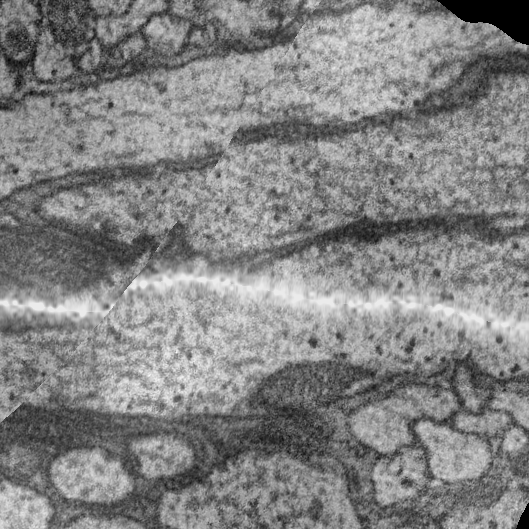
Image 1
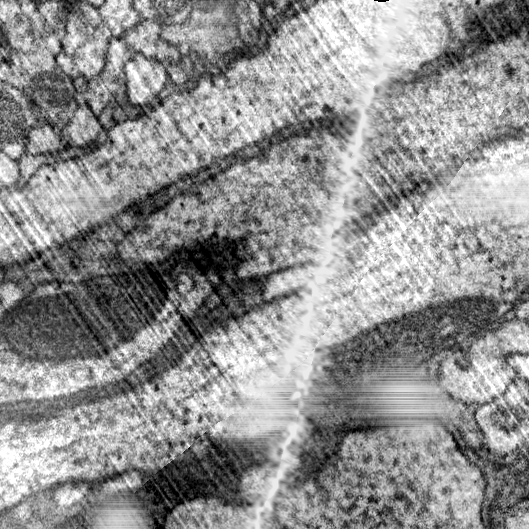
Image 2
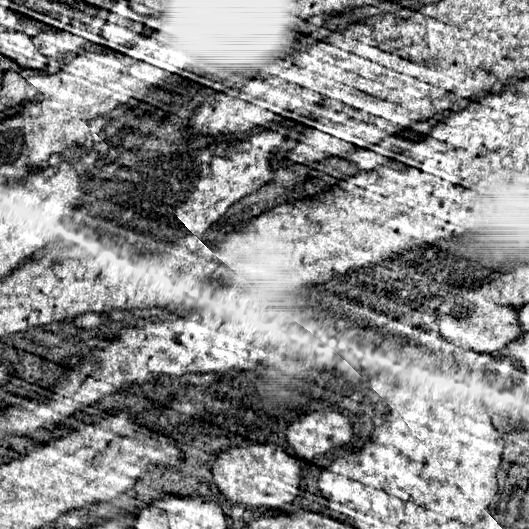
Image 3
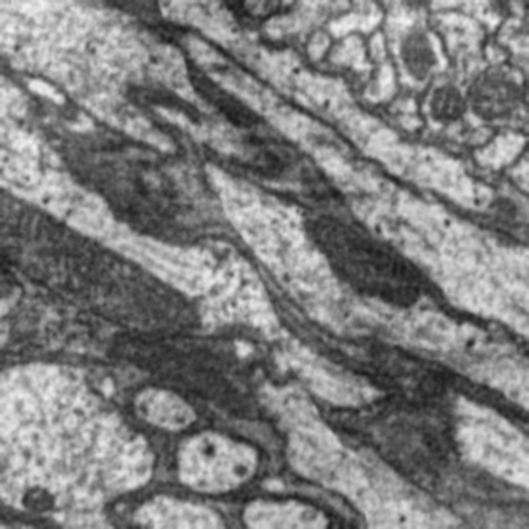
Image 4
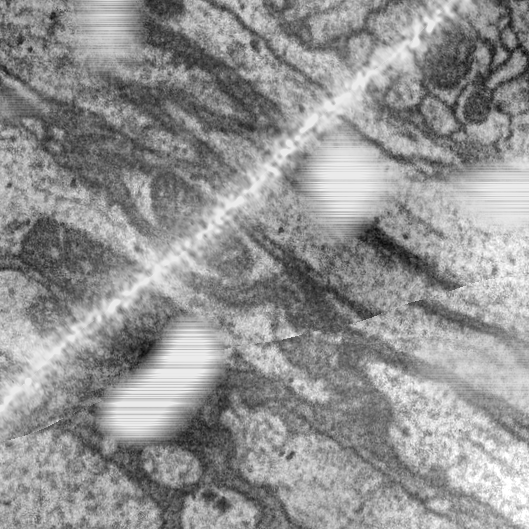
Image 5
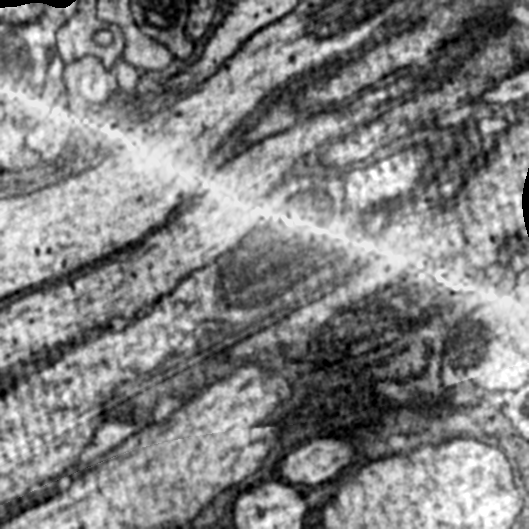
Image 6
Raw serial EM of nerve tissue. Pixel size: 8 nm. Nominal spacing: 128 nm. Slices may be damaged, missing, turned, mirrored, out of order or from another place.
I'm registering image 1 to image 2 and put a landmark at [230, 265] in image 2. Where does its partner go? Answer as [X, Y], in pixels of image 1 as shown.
[212, 223]

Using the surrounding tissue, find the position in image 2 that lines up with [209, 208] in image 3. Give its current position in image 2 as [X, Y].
[183, 315]

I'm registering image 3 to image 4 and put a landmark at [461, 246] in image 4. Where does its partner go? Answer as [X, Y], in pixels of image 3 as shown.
[67, 177]

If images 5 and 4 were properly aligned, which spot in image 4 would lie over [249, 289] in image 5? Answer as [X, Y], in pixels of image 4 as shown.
[197, 246]

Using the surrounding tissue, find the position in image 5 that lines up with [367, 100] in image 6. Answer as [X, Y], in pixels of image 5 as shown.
[111, 75]

